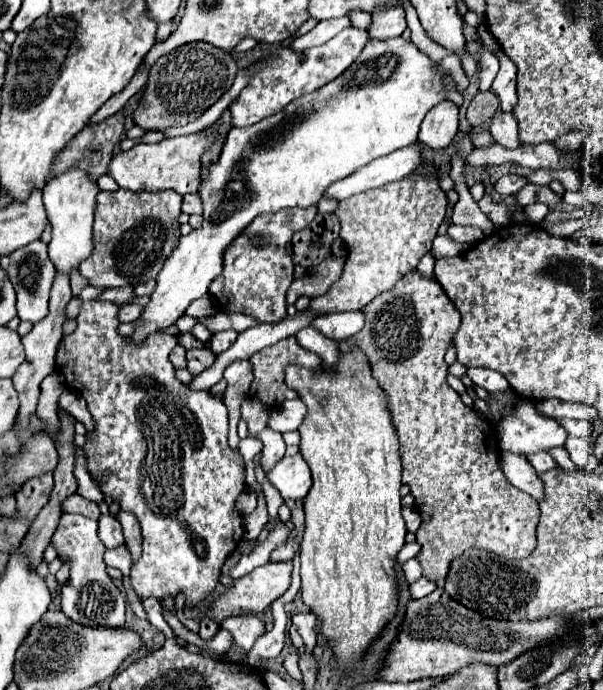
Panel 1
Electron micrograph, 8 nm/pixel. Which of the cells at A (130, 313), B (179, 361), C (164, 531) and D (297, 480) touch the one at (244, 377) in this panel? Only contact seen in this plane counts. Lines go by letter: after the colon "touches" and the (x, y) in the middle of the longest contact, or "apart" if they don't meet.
A: apart
B: apart
C: touches (228, 425)
D: apart

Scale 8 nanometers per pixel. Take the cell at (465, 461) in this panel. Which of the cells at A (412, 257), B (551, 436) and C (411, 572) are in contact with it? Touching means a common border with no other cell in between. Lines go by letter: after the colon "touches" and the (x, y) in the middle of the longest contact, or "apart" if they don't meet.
A: touches (387, 290)
B: touches (497, 438)
C: touches (420, 565)

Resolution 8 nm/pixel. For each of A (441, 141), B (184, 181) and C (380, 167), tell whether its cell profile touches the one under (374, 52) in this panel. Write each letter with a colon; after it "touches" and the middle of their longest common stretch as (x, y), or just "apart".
A: touches (425, 116)
B: touches (198, 183)
C: touches (368, 164)

